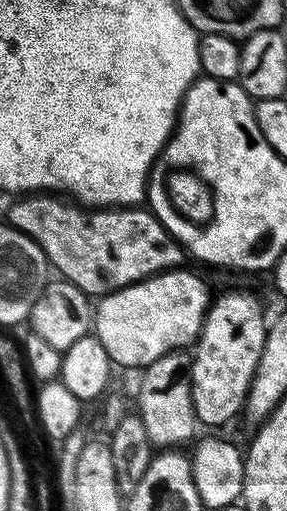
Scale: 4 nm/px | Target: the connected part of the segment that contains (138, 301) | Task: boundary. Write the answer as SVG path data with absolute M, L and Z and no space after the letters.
M180 266L170 272L159 272L156 276L138 280L135 284L110 292L94 305L93 334L101 346L105 346L112 365L142 370L157 362L157 358L170 352L190 349L198 341L207 320L207 309L211 307L213 292L207 289L206 282L197 273L186 272L185 269Z

